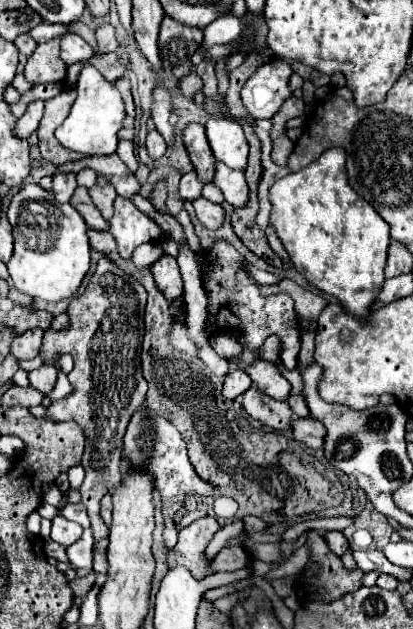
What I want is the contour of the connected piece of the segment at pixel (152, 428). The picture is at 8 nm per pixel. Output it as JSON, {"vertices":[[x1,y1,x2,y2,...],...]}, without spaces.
{"vertices":[[144,404,134,412,134,416,128,424,128,430,124,436,124,458,132,466,154,474,156,488,162,494,162,513,165,521,162,536,165,547,167,550,171,550,178,541,178,531,173,521,174,514,184,504,184,498,192,492,212,496,214,488,206,486,206,482,202,482,198,478,198,474,194,474,194,468,190,466,190,460,186,454,186,444,182,442,178,430,174,430,174,426,170,426,170,422,166,422,164,418,158,418,158,414,150,414]]}

